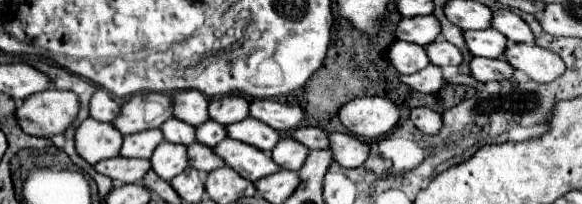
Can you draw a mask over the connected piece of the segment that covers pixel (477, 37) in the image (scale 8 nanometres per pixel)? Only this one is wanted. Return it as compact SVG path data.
M482 29L482 31L464 31L464 41L468 51L474 57L500 57L502 49L506 49L506 37L496 29Z

